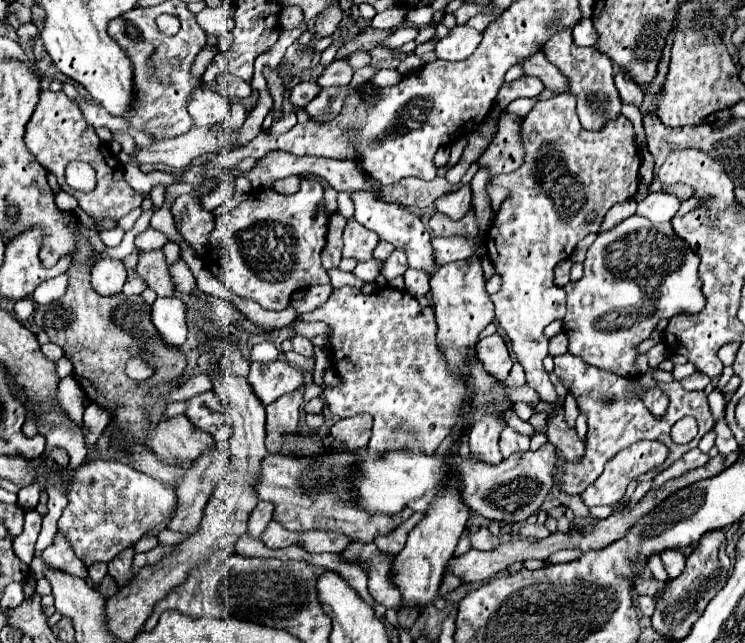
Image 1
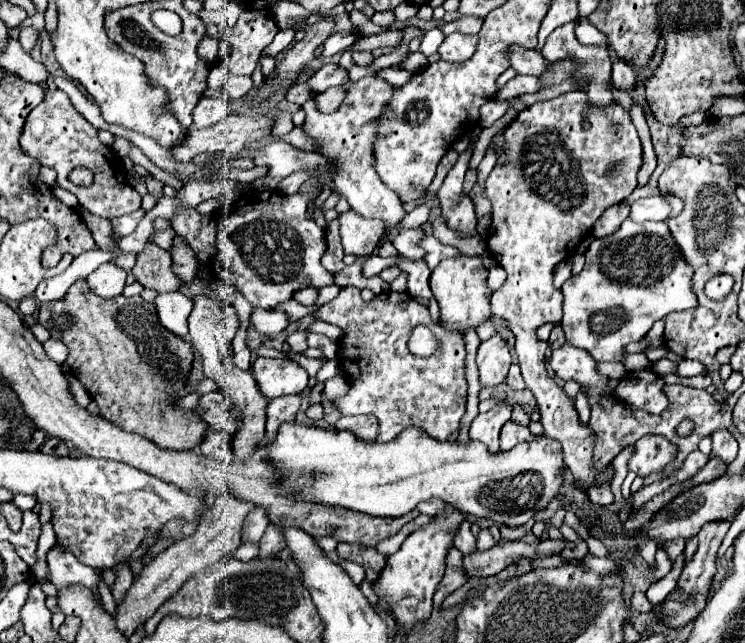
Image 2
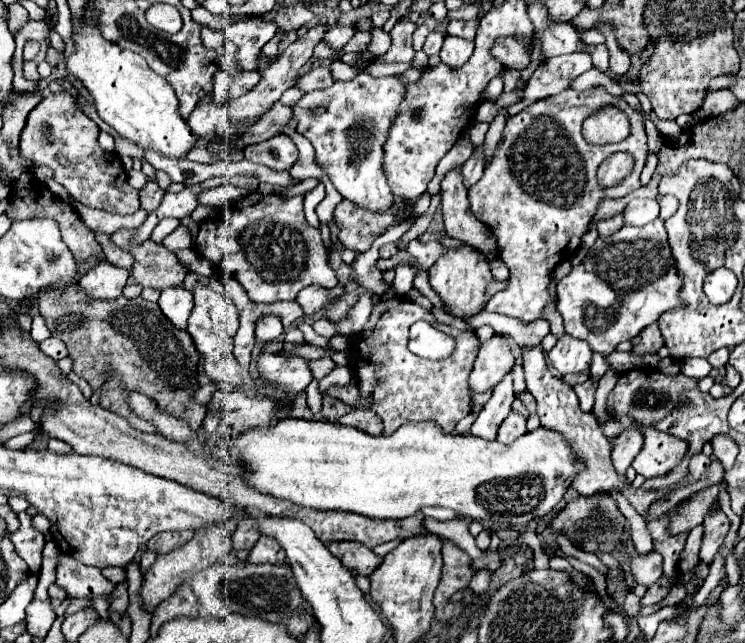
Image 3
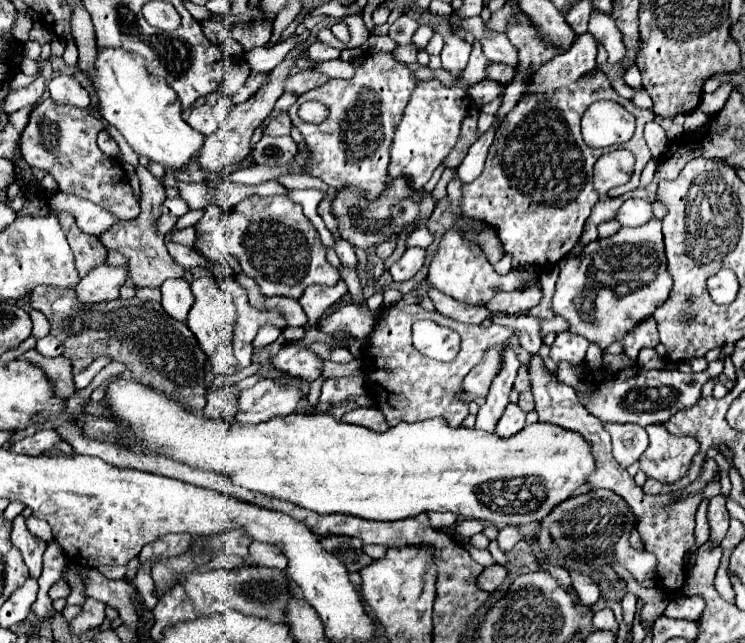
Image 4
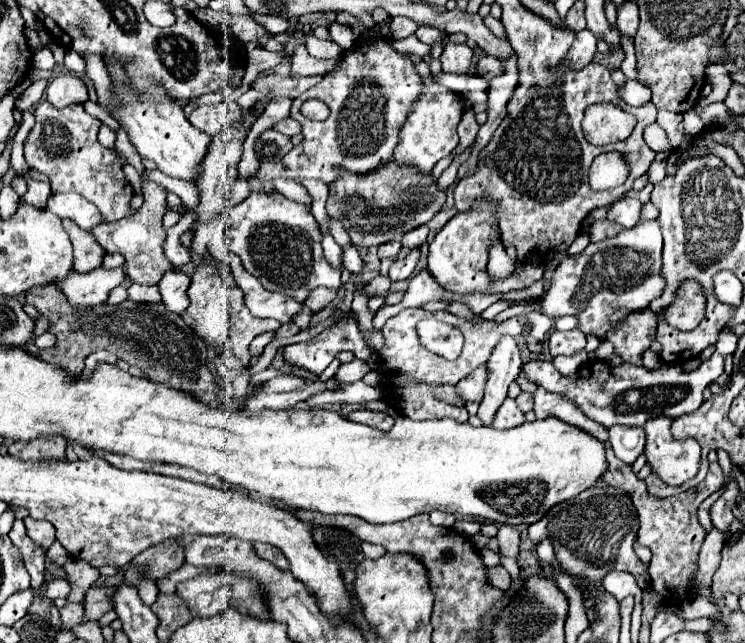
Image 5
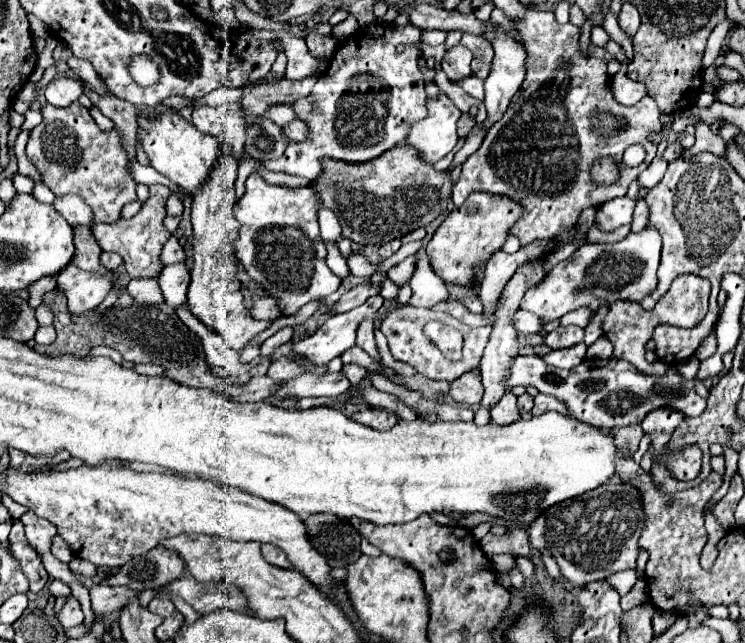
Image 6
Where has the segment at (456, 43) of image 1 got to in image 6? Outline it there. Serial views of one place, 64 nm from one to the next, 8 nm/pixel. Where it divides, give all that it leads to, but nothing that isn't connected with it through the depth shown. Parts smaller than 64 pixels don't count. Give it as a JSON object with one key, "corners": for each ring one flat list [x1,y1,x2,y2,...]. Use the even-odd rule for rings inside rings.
{"corners":[[458,44,446,52,442,60,442,70,452,82,462,82,464,78,470,76,470,60,472,52,462,44]]}

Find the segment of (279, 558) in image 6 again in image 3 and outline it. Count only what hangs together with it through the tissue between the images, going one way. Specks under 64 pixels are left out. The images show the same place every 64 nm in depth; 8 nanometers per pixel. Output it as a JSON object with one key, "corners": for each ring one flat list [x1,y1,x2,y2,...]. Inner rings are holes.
{"corners":[[260,538,248,554,252,564,284,564,284,550,272,538]]}

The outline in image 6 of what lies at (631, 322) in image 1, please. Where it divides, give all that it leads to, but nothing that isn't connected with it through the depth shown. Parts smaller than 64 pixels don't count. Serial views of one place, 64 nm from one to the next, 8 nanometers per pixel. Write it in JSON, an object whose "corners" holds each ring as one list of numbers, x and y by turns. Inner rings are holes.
{"corners":[[652,228,630,232,624,240,612,244,584,244,570,258,558,262,538,284,530,286,522,298,522,310,534,312,544,324,562,318,580,306,592,306,594,312,602,302,634,300,640,302,656,288,656,268,660,262,660,234]]}

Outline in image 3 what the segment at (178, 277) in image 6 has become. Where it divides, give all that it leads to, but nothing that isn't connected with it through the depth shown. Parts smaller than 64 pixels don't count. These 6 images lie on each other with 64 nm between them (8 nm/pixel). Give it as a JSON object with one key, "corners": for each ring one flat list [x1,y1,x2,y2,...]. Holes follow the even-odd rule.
{"corners":[[184,284,168,286,162,290,158,306,162,308,164,316,168,316,172,324,176,324,176,328,186,328,186,320,194,306,194,296,190,290,184,288]]}

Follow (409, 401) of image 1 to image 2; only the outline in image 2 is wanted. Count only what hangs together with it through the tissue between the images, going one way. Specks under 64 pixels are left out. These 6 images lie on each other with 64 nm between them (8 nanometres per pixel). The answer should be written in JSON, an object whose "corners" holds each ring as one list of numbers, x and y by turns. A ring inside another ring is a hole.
{"corners":[[346,286,332,302,320,306,314,314,316,318,328,324,336,324,344,330,344,338,340,340,340,364,348,376,350,390,344,398,336,400,334,404,346,416,372,412,380,422,380,434,376,438,378,442,388,442,396,438,406,426,412,426,412,424,416,424,418,428,424,428,424,432,428,432,438,440,446,440,460,426,460,418,466,414,466,390,468,390,464,336,460,332,452,332,444,328,442,324,432,322,428,308,422,304,416,304,416,300,408,292,402,292,402,294,384,292,372,298,372,302,362,302,360,290,354,286],[416,324,426,324,434,332,434,336,442,340,438,354,430,358,420,358,408,350,408,338]]}

